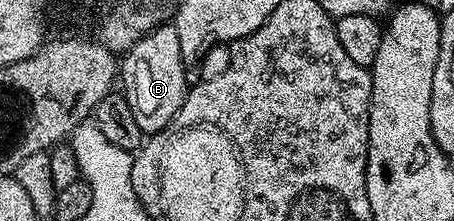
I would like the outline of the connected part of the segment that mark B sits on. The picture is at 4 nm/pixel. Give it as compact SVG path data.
M174 24L157 26L137 42L120 62L120 86L140 124L143 135L153 136L160 133L176 116L184 104L188 81L186 82L186 62L182 59L184 47L180 44L178 27Z

